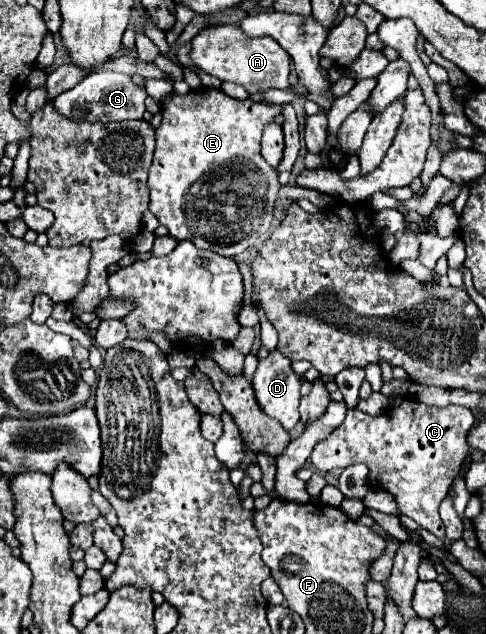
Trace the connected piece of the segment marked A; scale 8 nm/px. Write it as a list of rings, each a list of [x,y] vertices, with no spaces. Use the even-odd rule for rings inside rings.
[[[207,26],[191,40],[189,56],[199,70],[219,78],[221,82],[241,84],[249,94],[259,94],[269,88],[289,90],[287,78],[291,56],[273,38],[241,36],[237,26]]]

